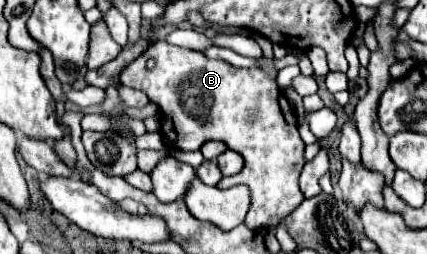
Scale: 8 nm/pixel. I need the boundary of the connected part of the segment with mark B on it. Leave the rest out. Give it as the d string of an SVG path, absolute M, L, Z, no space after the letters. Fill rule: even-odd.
M154 43L122 71L120 79L122 85L144 91L150 101L162 109L164 119L160 119L160 129L174 141L176 149L194 151L200 149L202 143L214 139L224 141L246 159L242 173L223 177L217 187L230 189L240 183L250 187L252 207L244 221L248 229L276 227L280 219L302 203L304 195L298 187L298 177L306 163L306 145L300 139L298 117L284 93L258 67L242 69L222 59L208 59L200 51ZM148 59L156 61L154 69L146 69ZM240 101L250 101L250 111L246 111L244 105L240 107Z

